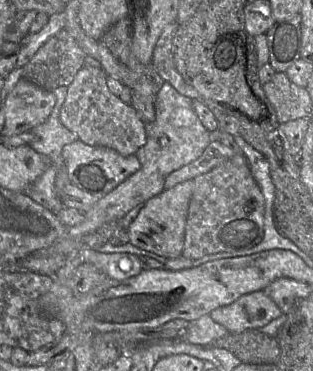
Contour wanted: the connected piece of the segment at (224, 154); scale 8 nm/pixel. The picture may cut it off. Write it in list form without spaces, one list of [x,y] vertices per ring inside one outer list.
[[[212,140],[199,158],[168,175],[164,189],[184,181],[194,180],[197,176],[209,172],[231,158],[234,153],[235,150],[223,145],[219,140]]]

